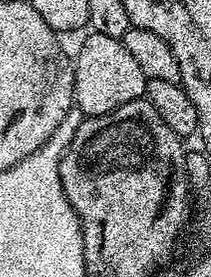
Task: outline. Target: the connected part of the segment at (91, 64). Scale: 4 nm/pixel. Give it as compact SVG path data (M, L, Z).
M92 31L84 39L80 52L74 55L74 106L84 116L114 113L130 101L145 98L149 79L134 61L123 41L114 37L102 37L102 33Z

